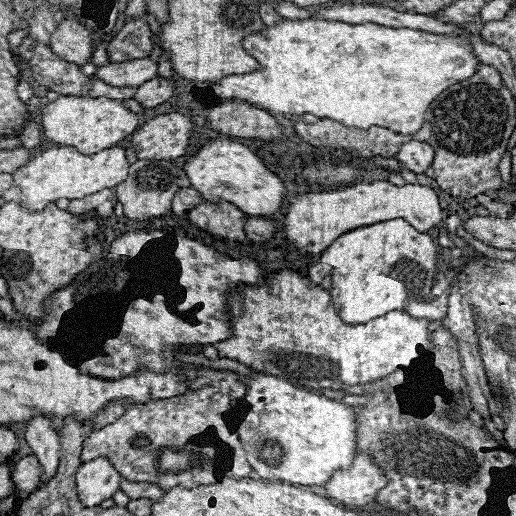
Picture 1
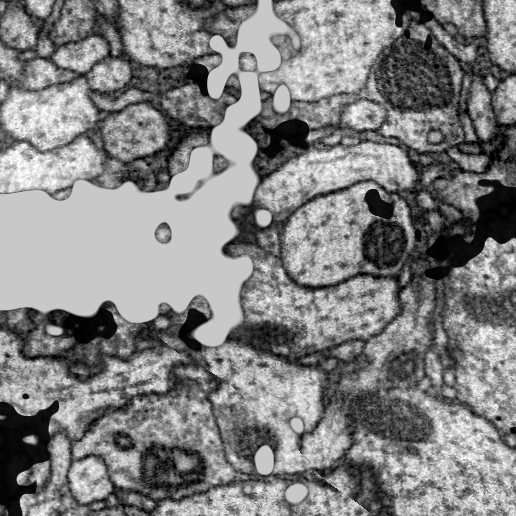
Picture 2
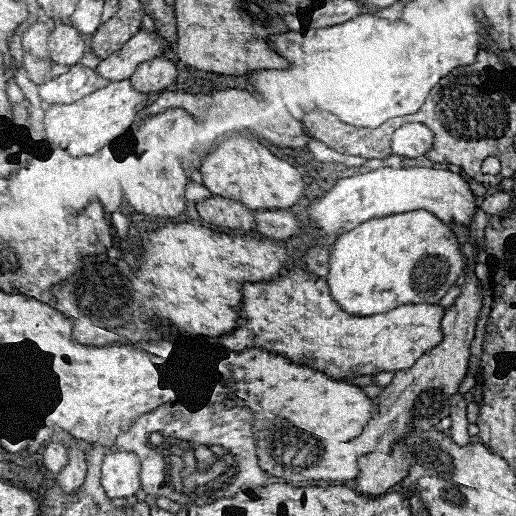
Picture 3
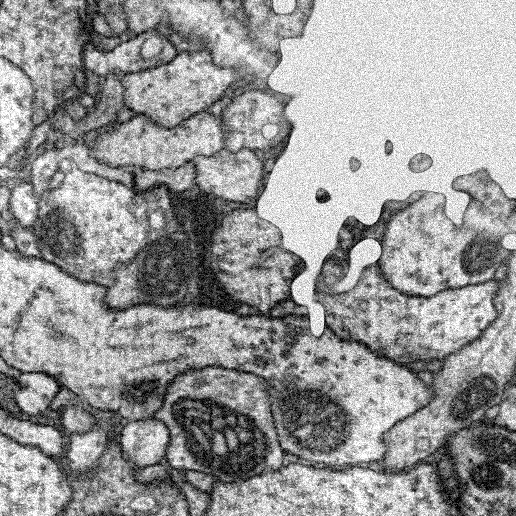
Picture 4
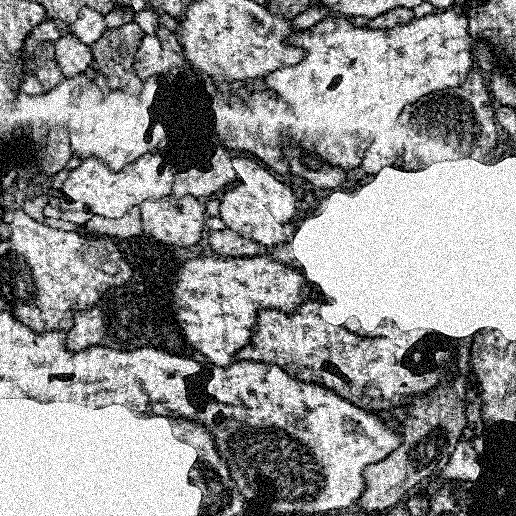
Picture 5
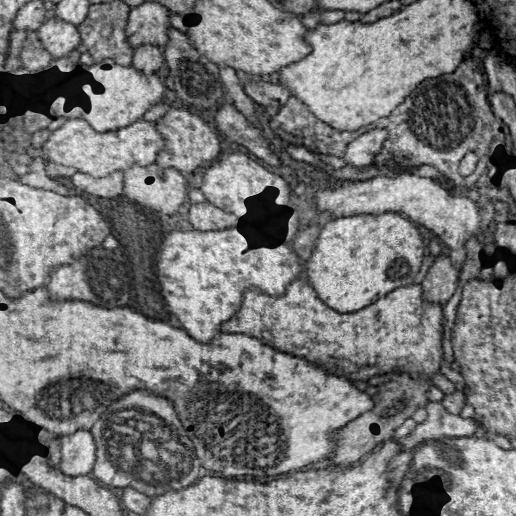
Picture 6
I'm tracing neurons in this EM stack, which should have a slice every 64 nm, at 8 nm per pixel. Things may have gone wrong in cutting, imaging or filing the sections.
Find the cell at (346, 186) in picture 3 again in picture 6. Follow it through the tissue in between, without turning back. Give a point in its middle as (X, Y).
(457, 219)

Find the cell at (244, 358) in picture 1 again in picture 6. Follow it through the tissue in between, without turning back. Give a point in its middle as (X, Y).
(401, 333)

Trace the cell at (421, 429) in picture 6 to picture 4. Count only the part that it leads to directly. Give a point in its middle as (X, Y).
(511, 415)

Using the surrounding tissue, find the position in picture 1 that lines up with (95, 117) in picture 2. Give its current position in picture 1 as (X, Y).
(135, 125)

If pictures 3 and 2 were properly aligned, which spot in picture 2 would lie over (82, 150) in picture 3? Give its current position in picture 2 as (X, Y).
(51, 143)

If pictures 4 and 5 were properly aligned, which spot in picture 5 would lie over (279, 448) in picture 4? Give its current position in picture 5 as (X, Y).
(239, 495)

